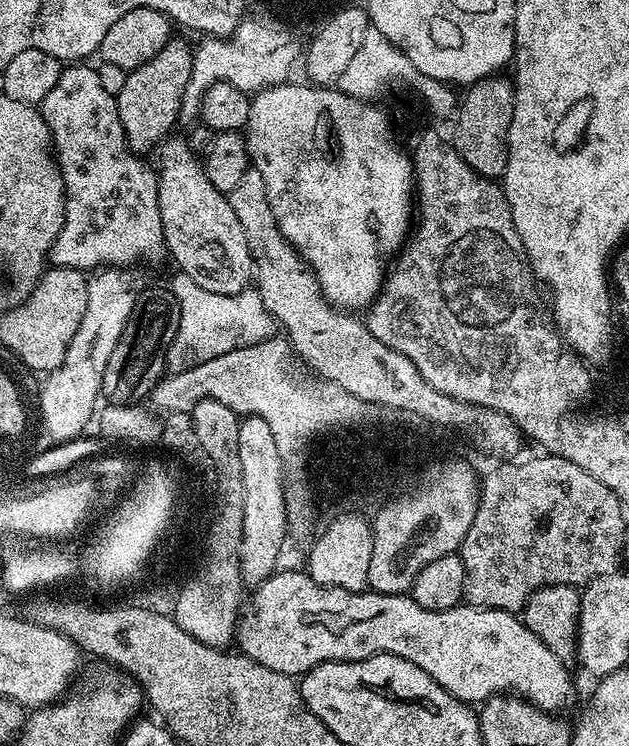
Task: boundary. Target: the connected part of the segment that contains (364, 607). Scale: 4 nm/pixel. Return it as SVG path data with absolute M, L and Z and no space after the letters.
M277 570L268 576L258 585L255 585L252 601L247 601L246 607L239 613L238 623L236 626L235 643L240 643L239 651L243 655L249 656L254 662L258 662L262 666L266 666L270 670L278 670L282 674L293 678L303 677L305 672L309 672L314 666L324 664L327 660L365 660L371 656L377 656L385 652L391 656L398 658L406 658L406 662L414 662L414 666L418 666L418 670L426 670L426 674L430 674L430 678L434 678L434 682L438 682L438 686L442 686L442 690L446 690L450 694L454 694L454 698L464 701L465 704L479 706L485 700L492 696L501 694L515 694L521 696L524 700L529 700L536 708L540 708L544 712L553 714L563 713L563 708L572 700L576 688L572 685L572 676L568 673L569 665L558 659L554 654L550 654L550 650L546 646L546 642L542 642L542 638L538 638L538 634L534 634L524 624L523 619L517 613L507 612L506 610L498 610L497 608L474 608L471 604L464 602L450 610L426 610L422 606L418 606L418 602L412 600L411 595L401 594L382 594L381 592L373 592L365 590L362 592L351 592L350 590L342 590L341 588L326 588L323 584L314 582L308 577L307 571L300 572L283 572Z

